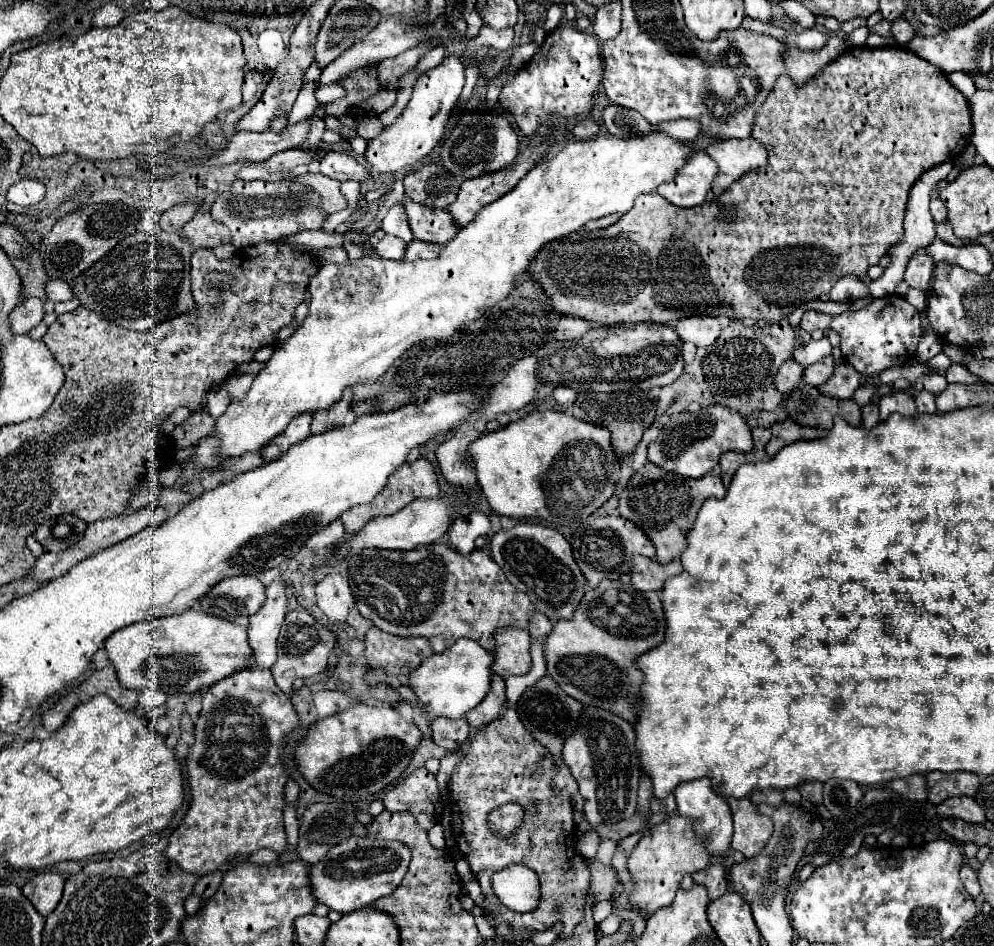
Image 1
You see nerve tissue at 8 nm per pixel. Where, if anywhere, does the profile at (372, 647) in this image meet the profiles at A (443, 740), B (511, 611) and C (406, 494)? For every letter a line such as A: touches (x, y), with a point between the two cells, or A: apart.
A: apart
B: touches (406, 637)
C: apart

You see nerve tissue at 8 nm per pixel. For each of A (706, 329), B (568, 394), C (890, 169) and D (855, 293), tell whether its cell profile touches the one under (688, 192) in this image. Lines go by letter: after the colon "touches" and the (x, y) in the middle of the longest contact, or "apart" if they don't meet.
A: apart
B: apart
C: touches (676, 204)
D: apart

